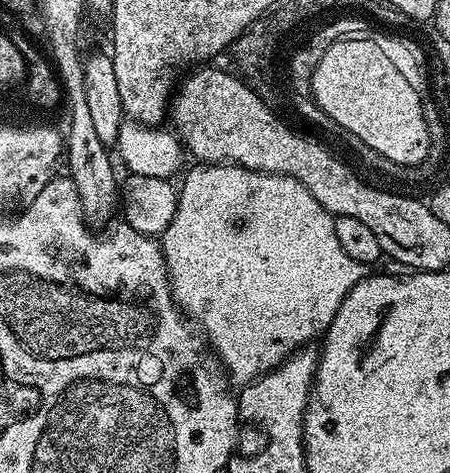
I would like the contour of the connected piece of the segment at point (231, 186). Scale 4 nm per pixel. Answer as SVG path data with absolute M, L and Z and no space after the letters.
M198 164L193 168L195 170L183 180L182 184L180 183L175 215L172 216L171 223L160 235L162 255L170 277L170 291L174 294L174 301L177 302L178 309L191 323L196 324L197 329L204 335L209 349L222 363L222 368L227 375L235 383L245 384L259 378L261 374L276 369L295 350L301 350L303 346L321 339L326 329L332 324L344 296L348 296L348 292L352 292L352 288L356 288L356 284L361 278L366 277L368 270L367 267L360 264L360 260L352 260L352 256L347 256L344 248L340 248L340 240L336 240L336 228L334 227L335 215L329 214L316 200L316 196L312 196L312 192L308 192L308 188L304 188L304 184L300 184L295 178L289 178L283 174L262 174L259 170L249 170L243 166L229 164L224 166Z

